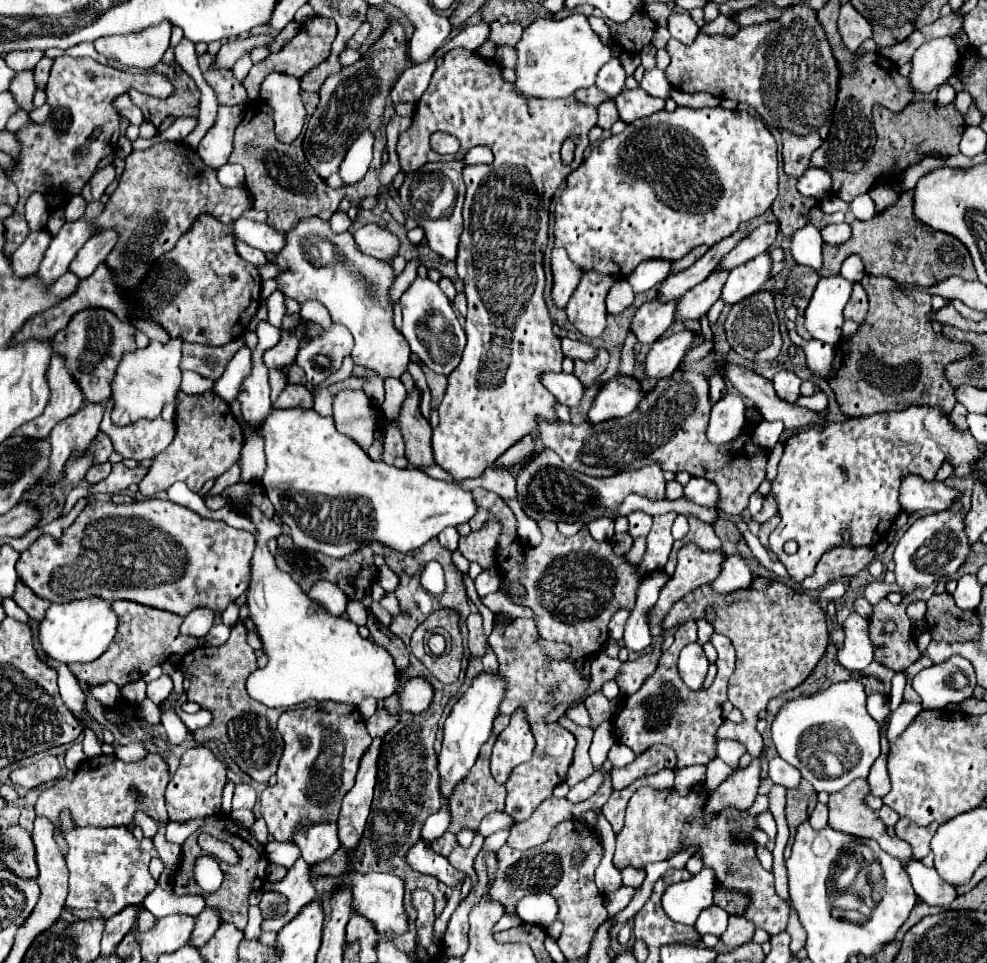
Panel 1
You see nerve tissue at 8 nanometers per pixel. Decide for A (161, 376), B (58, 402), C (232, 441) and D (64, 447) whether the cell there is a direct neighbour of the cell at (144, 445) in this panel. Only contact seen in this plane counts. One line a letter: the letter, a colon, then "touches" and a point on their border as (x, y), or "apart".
A: touches (130, 423)
B: apart
C: touches (171, 440)
D: touches (102, 416)

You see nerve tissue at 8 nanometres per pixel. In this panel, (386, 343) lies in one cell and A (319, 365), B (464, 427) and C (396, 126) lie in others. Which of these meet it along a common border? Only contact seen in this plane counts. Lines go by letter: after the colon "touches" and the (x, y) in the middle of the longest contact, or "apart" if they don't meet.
A: touches (349, 333)
B: apart
C: touches (308, 218)

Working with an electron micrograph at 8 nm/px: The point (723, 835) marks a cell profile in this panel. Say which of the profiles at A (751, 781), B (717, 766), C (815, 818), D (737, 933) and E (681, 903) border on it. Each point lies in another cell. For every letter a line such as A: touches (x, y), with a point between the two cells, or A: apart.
A: touches (728, 808)
B: touches (706, 788)
C: apart
D: touches (749, 920)
E: touches (713, 874)

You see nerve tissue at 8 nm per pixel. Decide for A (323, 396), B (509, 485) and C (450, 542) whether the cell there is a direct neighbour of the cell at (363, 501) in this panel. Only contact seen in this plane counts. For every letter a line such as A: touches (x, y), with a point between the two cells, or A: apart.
A: touches (321, 414)
B: touches (463, 487)
C: touches (445, 528)

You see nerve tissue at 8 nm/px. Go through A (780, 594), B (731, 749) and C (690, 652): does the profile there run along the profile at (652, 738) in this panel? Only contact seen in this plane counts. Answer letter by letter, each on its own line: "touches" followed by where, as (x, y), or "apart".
A: touches (735, 660)
B: touches (716, 749)
C: touches (677, 663)

